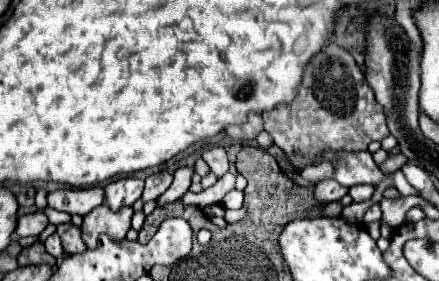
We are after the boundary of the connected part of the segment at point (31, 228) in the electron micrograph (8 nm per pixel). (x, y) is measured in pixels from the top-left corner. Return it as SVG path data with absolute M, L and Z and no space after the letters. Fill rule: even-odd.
M36 211L30 215L22 215L18 219L18 227L16 227L16 235L18 237L26 237L26 235L40 235L48 225L48 217L44 211Z

